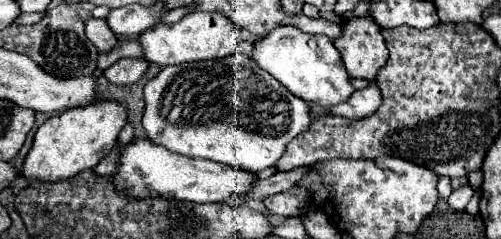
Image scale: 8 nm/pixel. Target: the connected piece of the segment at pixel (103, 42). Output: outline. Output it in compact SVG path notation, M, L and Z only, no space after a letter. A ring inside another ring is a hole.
M88 19L86 21L86 37L94 43L94 47L100 51L100 53L108 53L116 47L118 39L116 35L112 35L110 27L104 23L104 19Z

